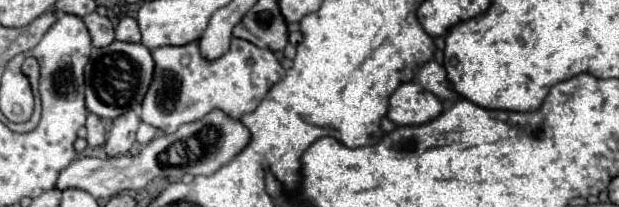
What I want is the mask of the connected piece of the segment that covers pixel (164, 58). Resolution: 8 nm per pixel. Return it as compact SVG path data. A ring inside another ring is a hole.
M231 39L231 47L221 57L209 61L199 53L199 41L187 45L163 45L151 51L155 69L153 81L141 103L141 119L163 133L177 131L179 125L197 121L213 109L225 111L239 119L251 113L269 89L285 77L285 69L275 59L273 51L261 49L245 39Z

